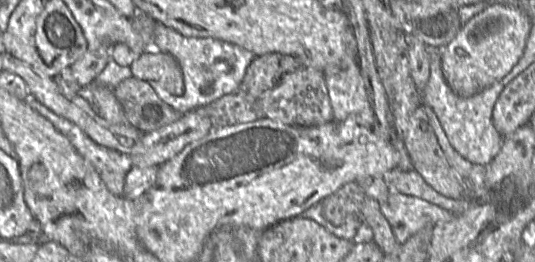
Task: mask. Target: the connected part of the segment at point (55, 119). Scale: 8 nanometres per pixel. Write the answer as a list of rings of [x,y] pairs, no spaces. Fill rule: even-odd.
[[[30,98],[27,102],[33,110],[50,121],[78,153],[94,166],[112,194],[123,195],[125,178],[132,166],[130,156],[96,144],[80,127],[57,115],[40,101]]]

